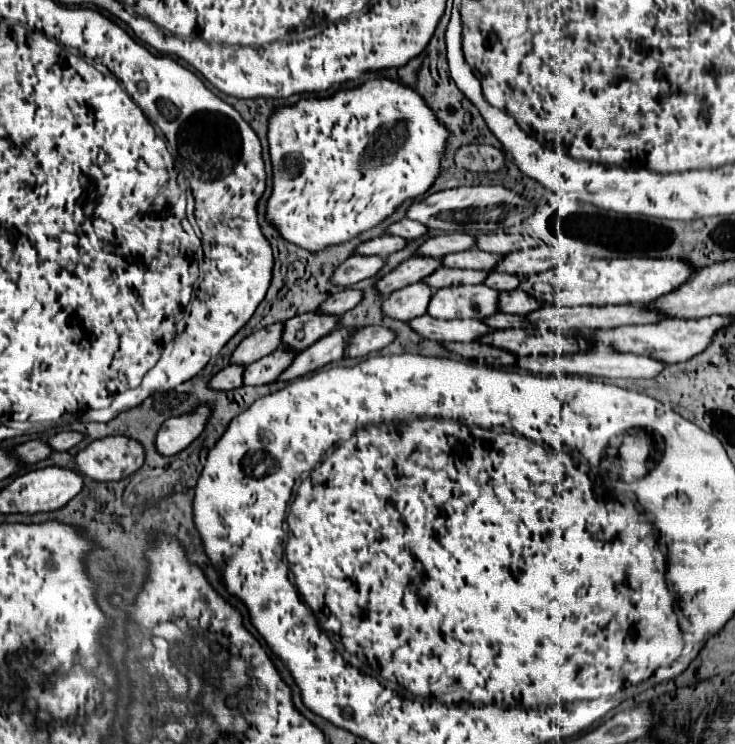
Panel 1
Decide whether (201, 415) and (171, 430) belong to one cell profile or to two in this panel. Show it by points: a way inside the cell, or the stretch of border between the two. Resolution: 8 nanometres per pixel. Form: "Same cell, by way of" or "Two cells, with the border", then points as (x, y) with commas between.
Same cell, by way of (186, 427)

